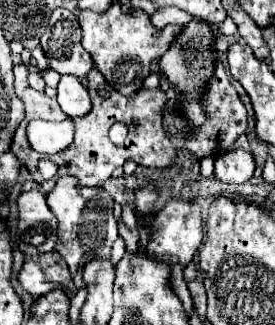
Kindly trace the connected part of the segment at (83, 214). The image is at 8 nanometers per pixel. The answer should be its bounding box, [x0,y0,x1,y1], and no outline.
[47,176,119,288]

